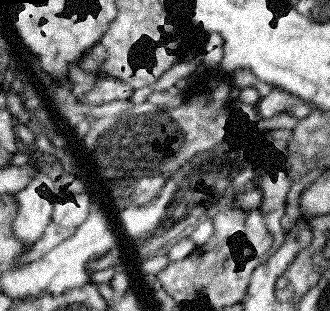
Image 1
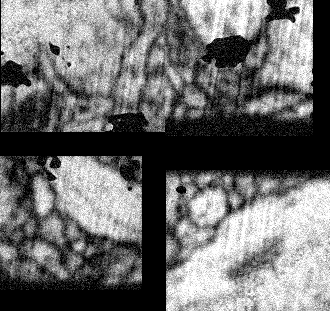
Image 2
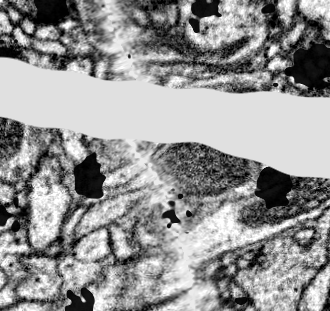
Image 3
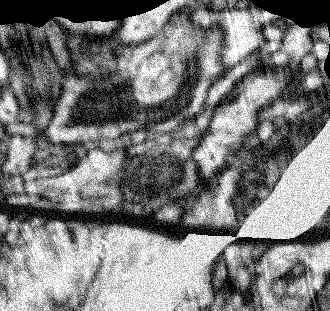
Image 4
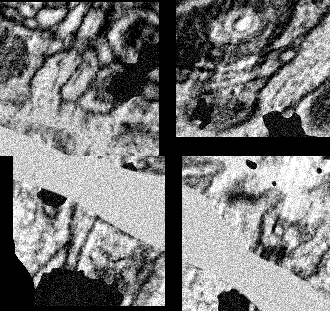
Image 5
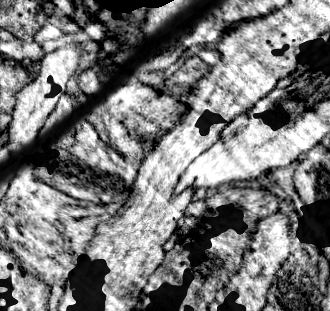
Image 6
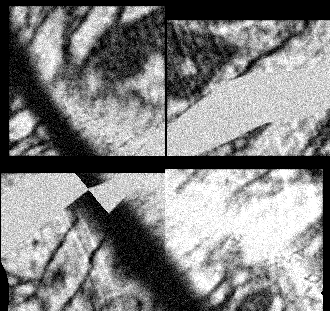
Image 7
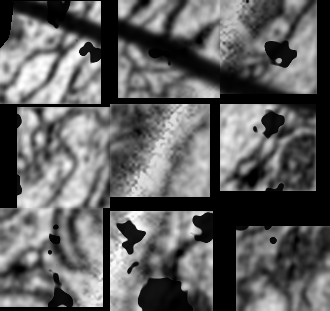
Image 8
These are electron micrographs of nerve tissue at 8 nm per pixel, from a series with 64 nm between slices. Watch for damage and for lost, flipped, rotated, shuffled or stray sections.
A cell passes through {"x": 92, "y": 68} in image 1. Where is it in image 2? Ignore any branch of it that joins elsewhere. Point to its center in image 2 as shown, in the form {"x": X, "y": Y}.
{"x": 255, "y": 55}

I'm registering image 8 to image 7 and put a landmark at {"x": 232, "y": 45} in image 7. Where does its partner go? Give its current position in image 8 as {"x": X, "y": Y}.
{"x": 282, "y": 0}

